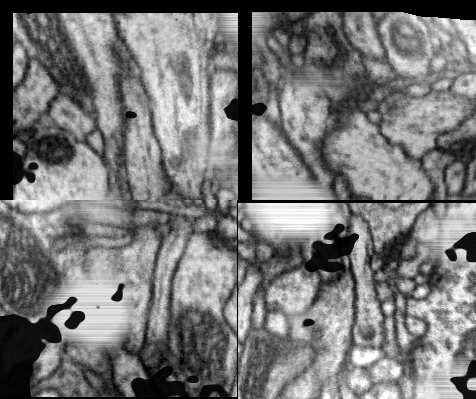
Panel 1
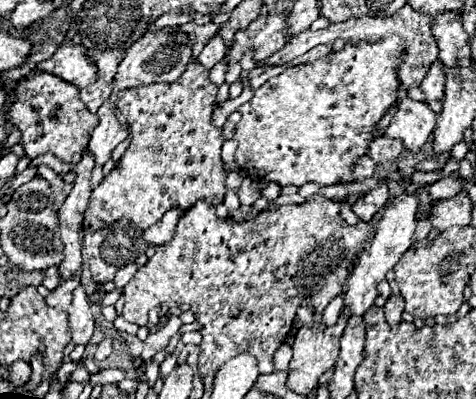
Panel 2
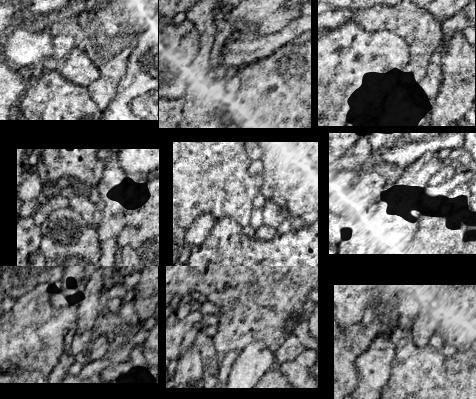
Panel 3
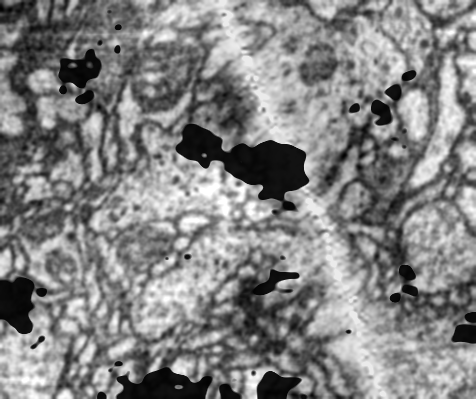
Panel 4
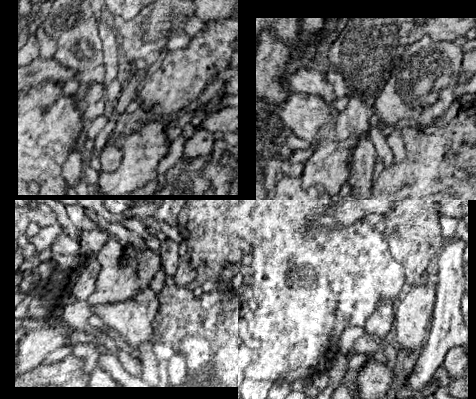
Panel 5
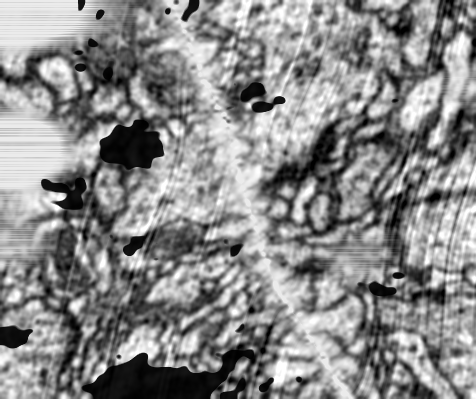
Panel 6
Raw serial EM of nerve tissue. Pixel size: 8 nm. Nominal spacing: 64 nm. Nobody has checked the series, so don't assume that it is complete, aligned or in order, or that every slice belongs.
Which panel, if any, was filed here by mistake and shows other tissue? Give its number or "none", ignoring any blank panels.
1

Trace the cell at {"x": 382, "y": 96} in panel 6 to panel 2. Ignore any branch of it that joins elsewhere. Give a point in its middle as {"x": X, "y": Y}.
{"x": 384, "y": 150}

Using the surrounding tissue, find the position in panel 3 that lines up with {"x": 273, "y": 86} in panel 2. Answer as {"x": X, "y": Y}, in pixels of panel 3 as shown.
{"x": 256, "y": 78}

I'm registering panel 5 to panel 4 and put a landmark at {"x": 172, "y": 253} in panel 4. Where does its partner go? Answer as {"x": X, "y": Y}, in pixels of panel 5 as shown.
{"x": 180, "y": 32}

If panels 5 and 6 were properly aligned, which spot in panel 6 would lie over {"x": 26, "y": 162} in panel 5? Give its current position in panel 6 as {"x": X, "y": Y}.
{"x": 17, "y": 381}

